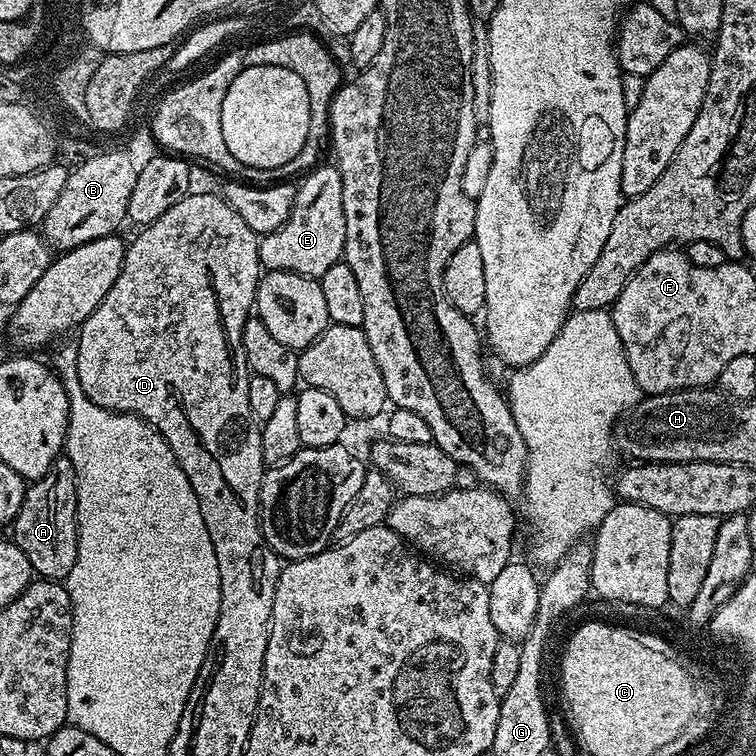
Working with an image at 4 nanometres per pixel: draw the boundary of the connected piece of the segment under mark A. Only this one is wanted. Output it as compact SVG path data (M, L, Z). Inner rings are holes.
M61 454L42 478L25 487L22 510L11 521L10 539L26 554L33 573L45 580L67 581L76 557L76 475L67 455Z

